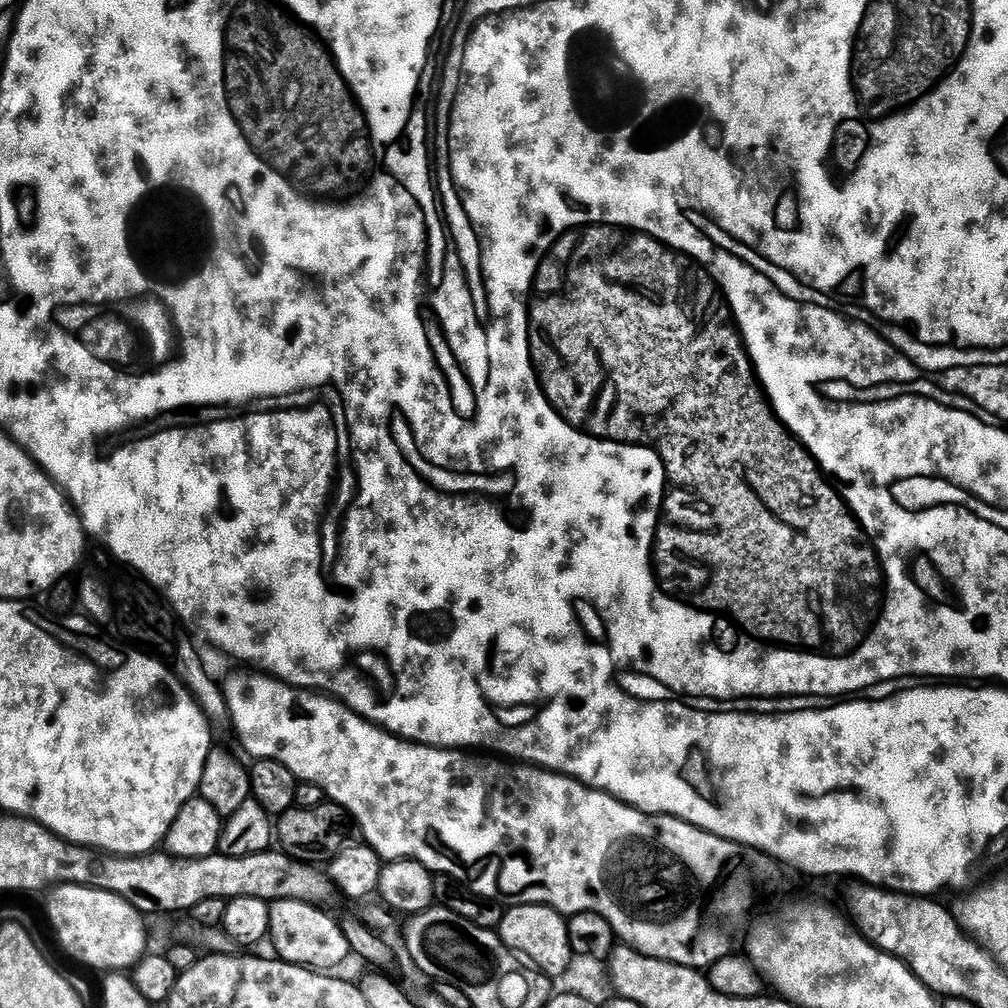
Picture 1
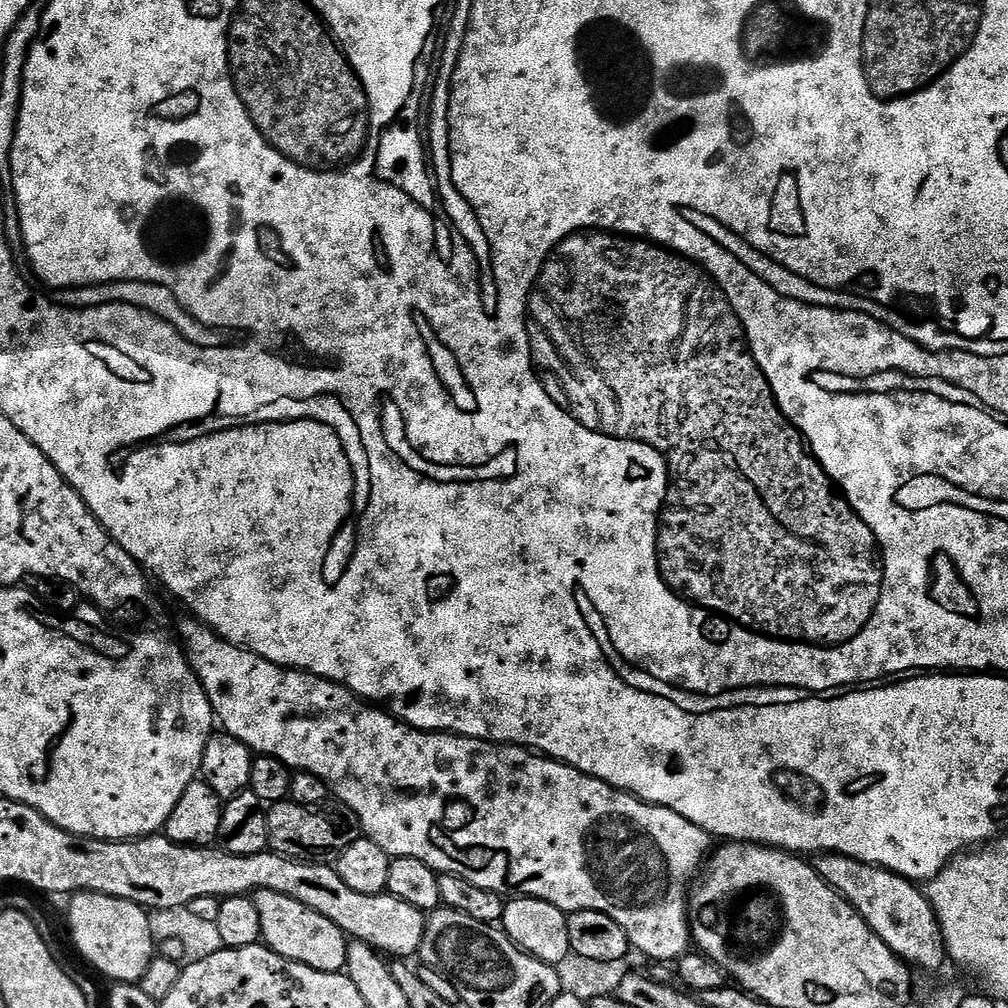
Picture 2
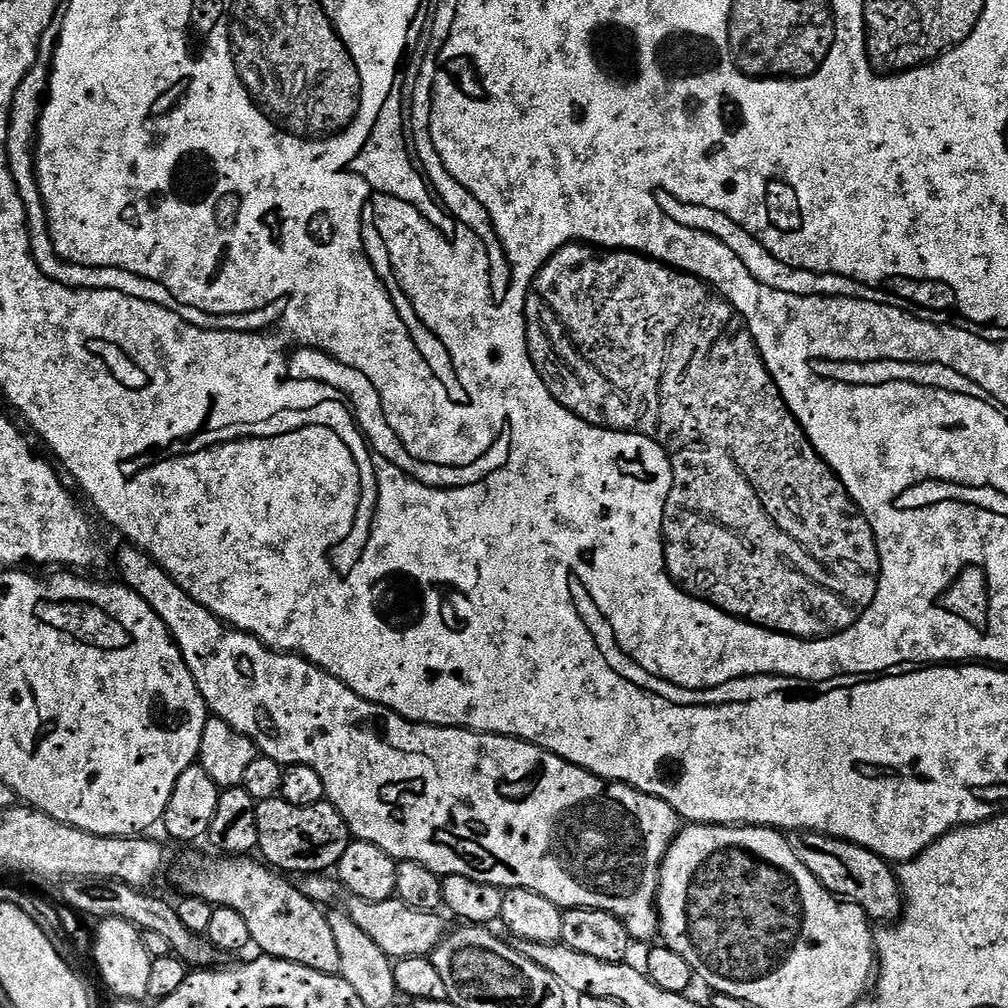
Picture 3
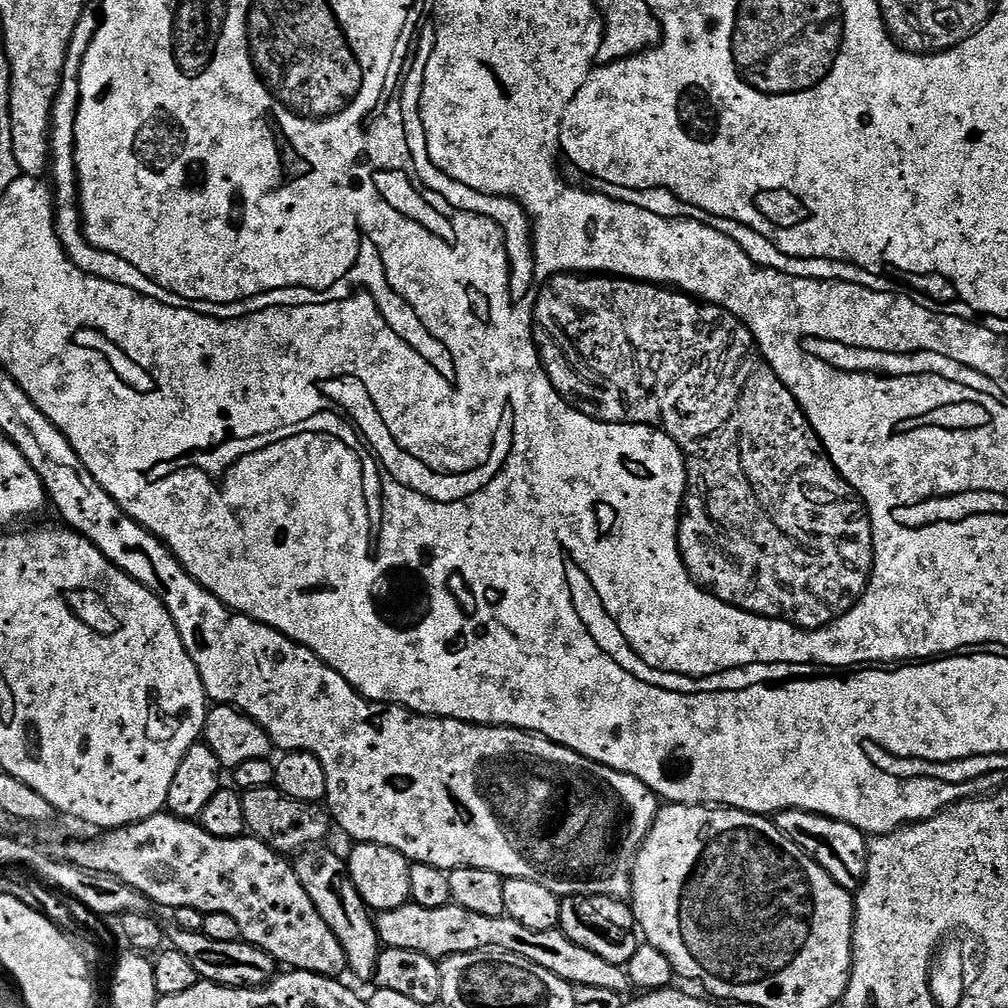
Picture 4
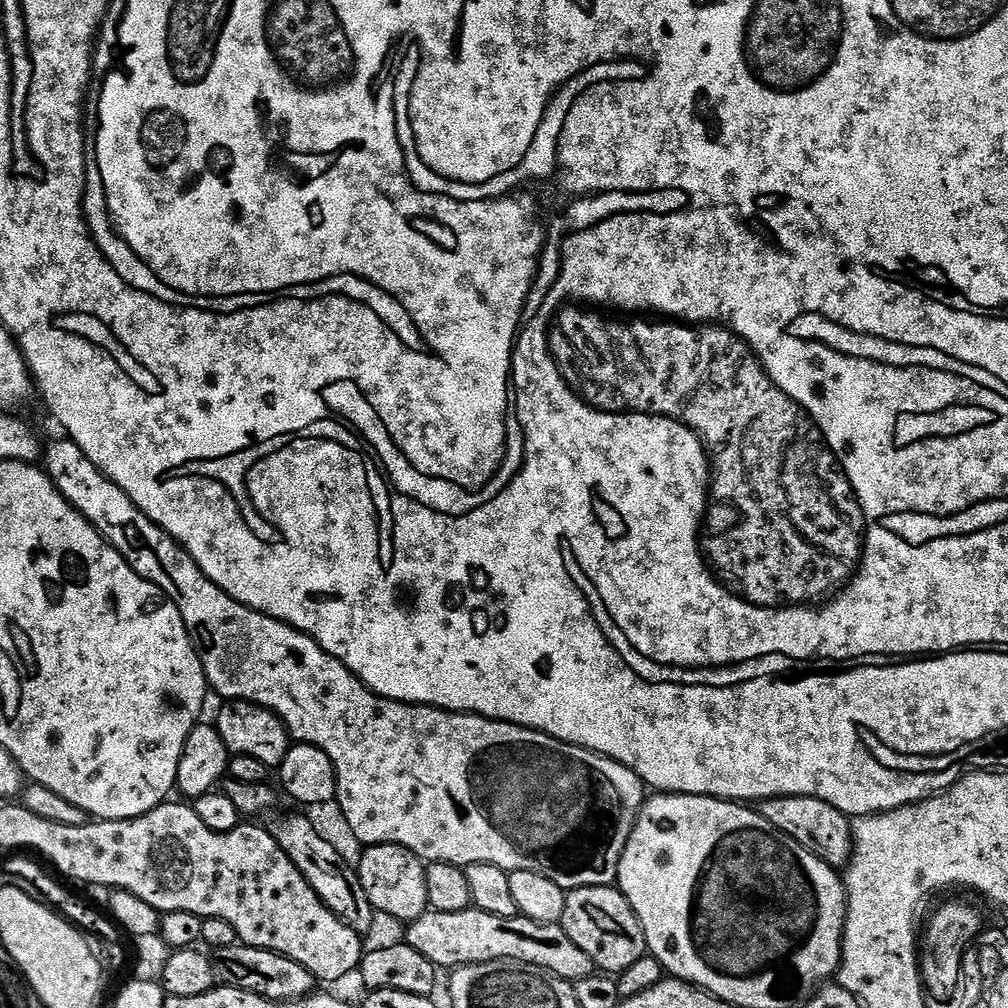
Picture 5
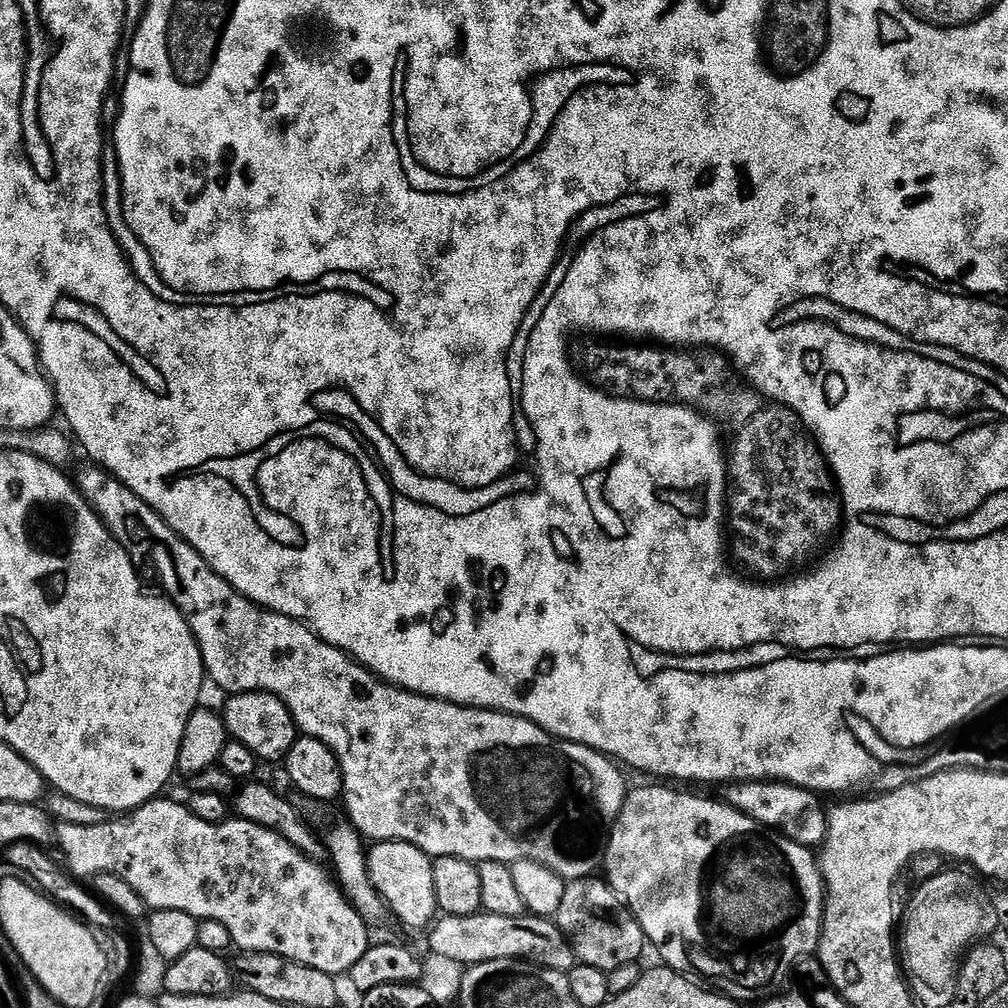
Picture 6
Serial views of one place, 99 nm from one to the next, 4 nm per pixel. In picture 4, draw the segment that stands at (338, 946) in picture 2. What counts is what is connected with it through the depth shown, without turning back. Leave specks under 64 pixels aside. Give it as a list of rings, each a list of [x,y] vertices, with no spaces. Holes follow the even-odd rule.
[[[171,814],[151,816],[137,824],[129,824],[127,828],[105,831],[101,836],[104,836],[101,840],[76,840],[66,845],[63,859],[86,872],[112,874],[114,878],[134,886],[134,890],[146,894],[153,905],[161,904],[169,910],[193,908],[205,914],[230,914],[230,918],[238,922],[240,940],[270,954],[277,965],[298,972],[312,972],[316,976],[340,978],[345,975],[348,967],[346,954],[334,930],[322,922],[322,914],[318,914],[314,902],[310,902],[310,894],[302,890],[295,867],[289,861],[287,864],[281,853],[255,836],[245,834],[238,838],[214,838],[199,823]]]

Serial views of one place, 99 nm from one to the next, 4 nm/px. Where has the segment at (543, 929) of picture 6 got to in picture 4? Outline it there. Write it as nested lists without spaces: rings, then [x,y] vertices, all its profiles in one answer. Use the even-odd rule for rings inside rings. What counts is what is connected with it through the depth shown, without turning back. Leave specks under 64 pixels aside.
[[[411,902],[403,904],[389,912],[379,913],[375,917],[376,933],[384,948],[401,948],[426,954],[431,960],[440,962],[461,952],[483,952],[499,950],[518,954],[546,970],[558,974],[570,985],[602,986],[605,990],[614,990],[624,994],[630,988],[628,973],[621,965],[606,962],[590,950],[570,942],[566,934],[555,928],[550,930],[530,930],[522,922],[514,922],[508,915],[498,918],[486,918],[482,914],[470,914],[470,910],[459,908],[450,903],[445,908],[430,910]]]

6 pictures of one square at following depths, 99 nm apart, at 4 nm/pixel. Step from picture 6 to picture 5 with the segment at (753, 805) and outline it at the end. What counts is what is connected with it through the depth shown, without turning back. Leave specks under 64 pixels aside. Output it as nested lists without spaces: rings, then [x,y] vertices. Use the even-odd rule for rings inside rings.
[[[774,796],[762,808],[779,832],[794,838],[830,868],[843,869],[852,859],[852,827],[845,813],[813,796]]]

